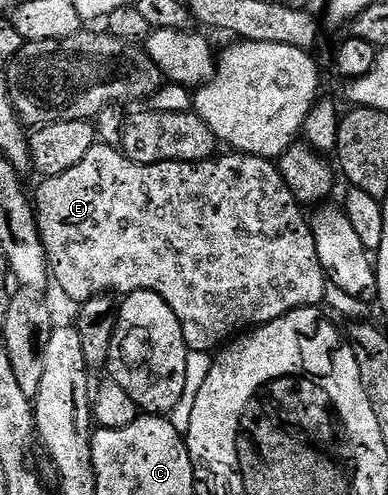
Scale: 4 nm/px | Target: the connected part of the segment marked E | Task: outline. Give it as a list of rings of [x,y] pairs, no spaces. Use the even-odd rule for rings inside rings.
[[[97,144],[90,148],[90,152],[86,152],[86,156],[82,156],[82,160],[78,160],[78,164],[74,164],[74,168],[70,168],[70,172],[62,172],[53,178],[44,178],[43,181],[41,181],[41,186],[37,188],[36,194],[34,190],[34,205],[36,207],[36,223],[40,229],[44,251],[48,257],[48,269],[50,271],[51,281],[55,283],[55,285],[57,282],[57,284],[60,285],[61,292],[64,293],[70,301],[76,302],[75,304],[83,304],[91,298],[100,295],[113,294],[116,296],[127,296],[139,290],[153,290],[154,292],[158,292],[158,296],[162,296],[162,300],[166,300],[166,304],[170,304],[170,308],[174,308],[174,316],[178,316],[178,320],[182,324],[182,332],[184,333],[184,339],[186,340],[189,351],[215,351],[217,348],[223,347],[229,340],[235,339],[241,332],[247,332],[257,326],[264,326],[267,322],[278,320],[282,315],[289,314],[291,310],[300,310],[303,306],[319,307],[324,301],[324,293],[328,290],[330,282],[329,279],[324,277],[324,269],[318,260],[318,248],[312,235],[309,219],[306,217],[306,214],[303,214],[305,211],[302,209],[301,204],[296,201],[295,196],[291,194],[290,188],[285,184],[277,163],[266,158],[259,158],[253,154],[242,154],[239,152],[228,152],[225,158],[220,157],[221,156],[213,156],[209,158],[207,162],[159,162],[153,166],[143,166],[137,162],[130,161],[129,158],[115,146]]]

